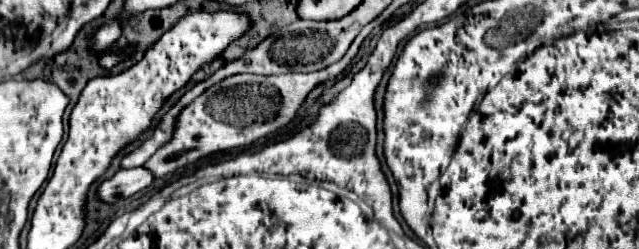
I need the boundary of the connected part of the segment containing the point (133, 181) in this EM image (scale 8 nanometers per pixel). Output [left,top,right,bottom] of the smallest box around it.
[95,168,153,204]

